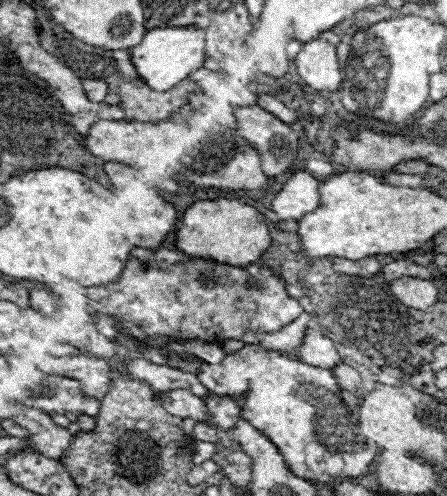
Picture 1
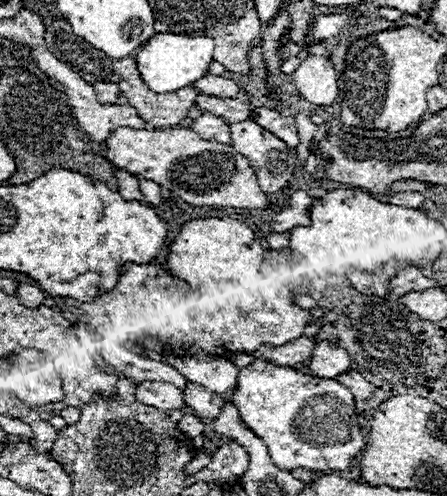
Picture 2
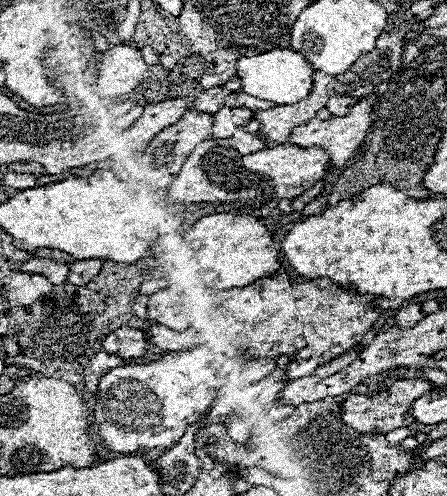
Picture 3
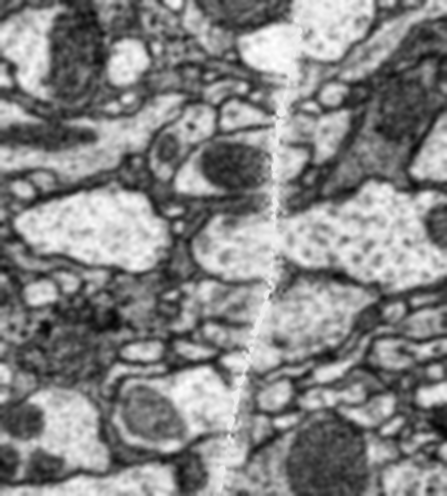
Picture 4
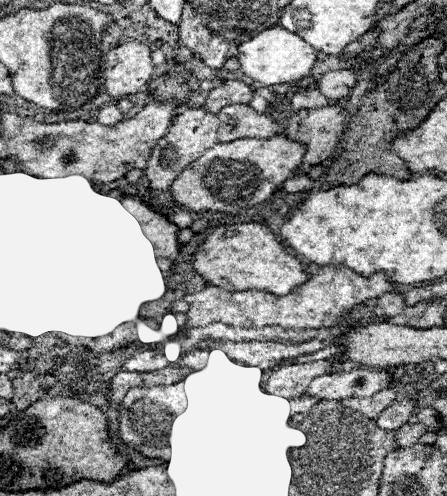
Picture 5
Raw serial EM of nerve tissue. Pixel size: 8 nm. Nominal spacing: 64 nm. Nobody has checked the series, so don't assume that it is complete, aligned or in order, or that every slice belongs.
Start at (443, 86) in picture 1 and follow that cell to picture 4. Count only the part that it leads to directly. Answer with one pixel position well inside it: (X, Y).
(3, 80)

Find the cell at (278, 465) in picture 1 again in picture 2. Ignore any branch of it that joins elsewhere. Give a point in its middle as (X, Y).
(274, 492)

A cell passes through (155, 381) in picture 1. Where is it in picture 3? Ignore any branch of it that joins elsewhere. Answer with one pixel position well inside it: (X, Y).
(413, 348)

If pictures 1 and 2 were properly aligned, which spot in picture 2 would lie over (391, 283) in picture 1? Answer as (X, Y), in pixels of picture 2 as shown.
(408, 296)

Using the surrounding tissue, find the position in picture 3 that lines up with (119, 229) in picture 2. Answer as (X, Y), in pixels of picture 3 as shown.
(325, 245)

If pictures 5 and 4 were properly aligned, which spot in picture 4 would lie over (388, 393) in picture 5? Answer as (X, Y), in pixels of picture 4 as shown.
(386, 402)

